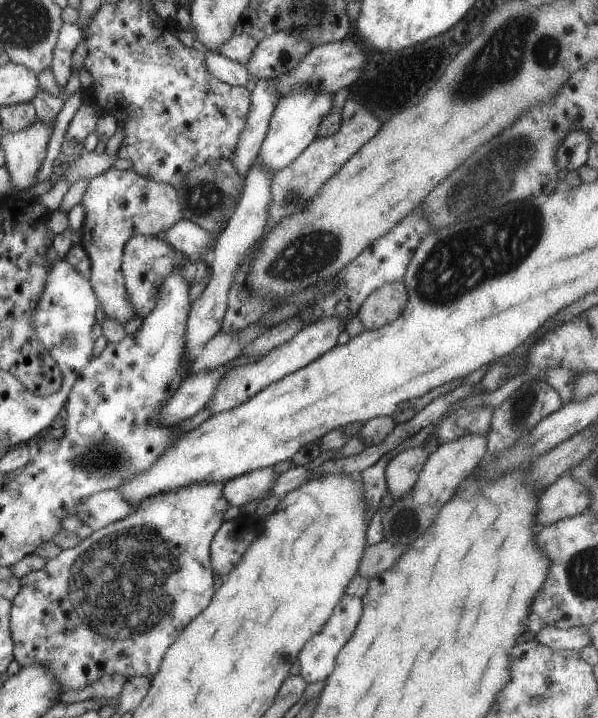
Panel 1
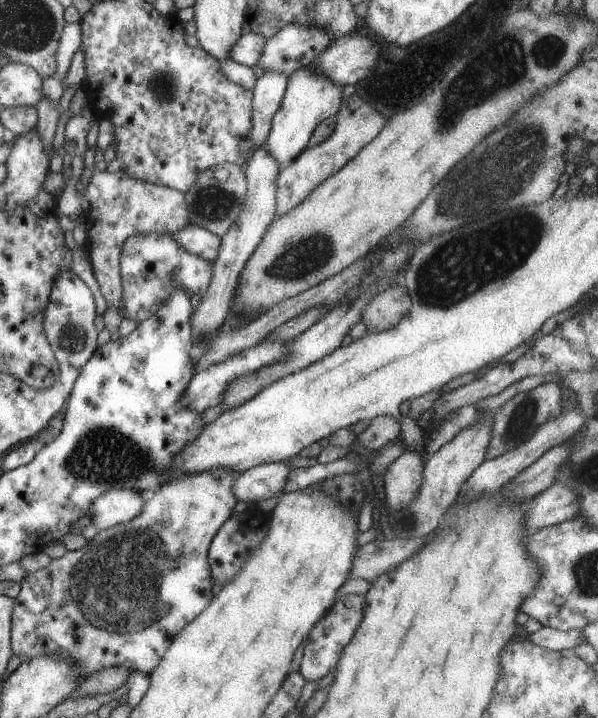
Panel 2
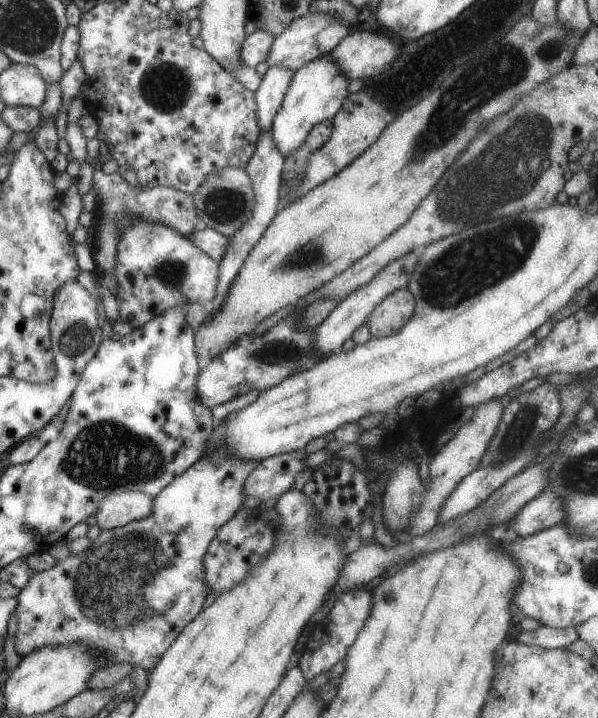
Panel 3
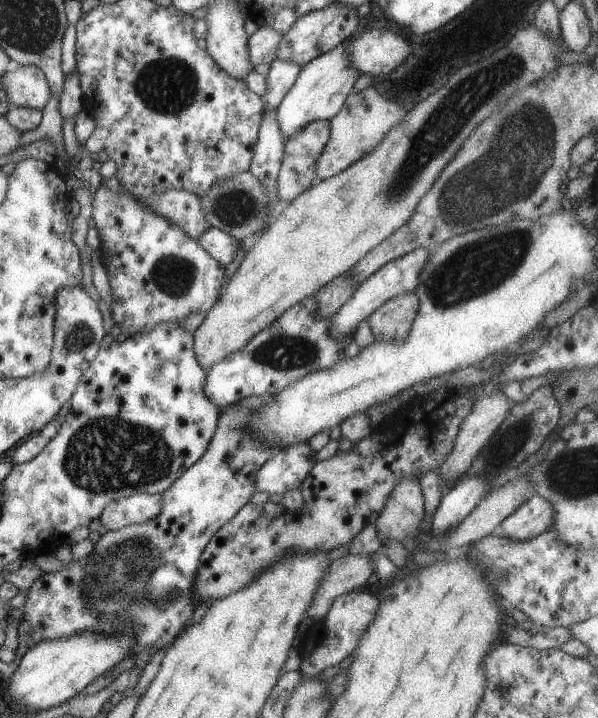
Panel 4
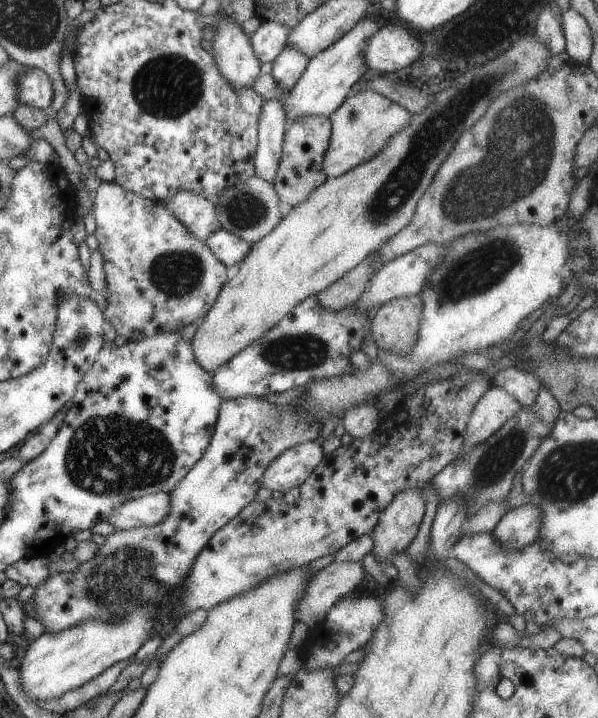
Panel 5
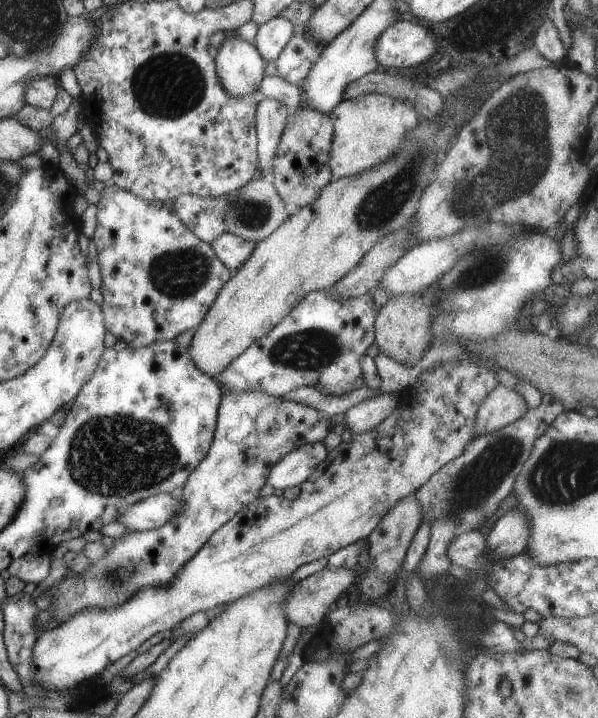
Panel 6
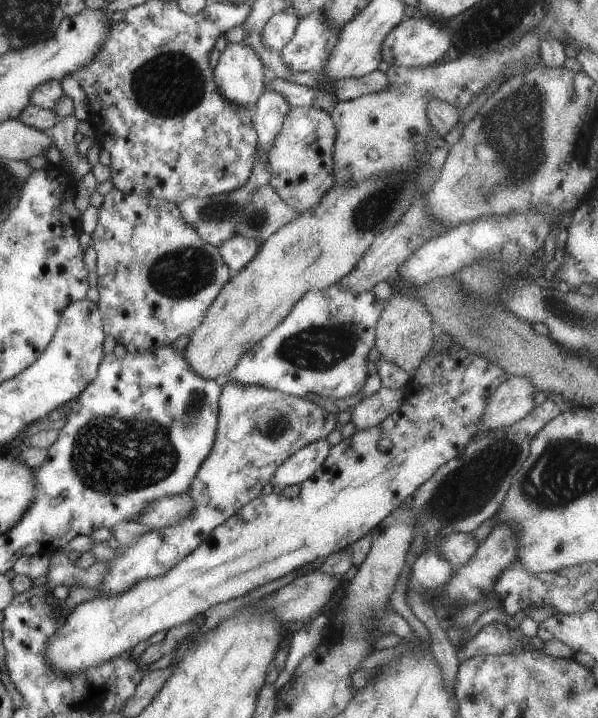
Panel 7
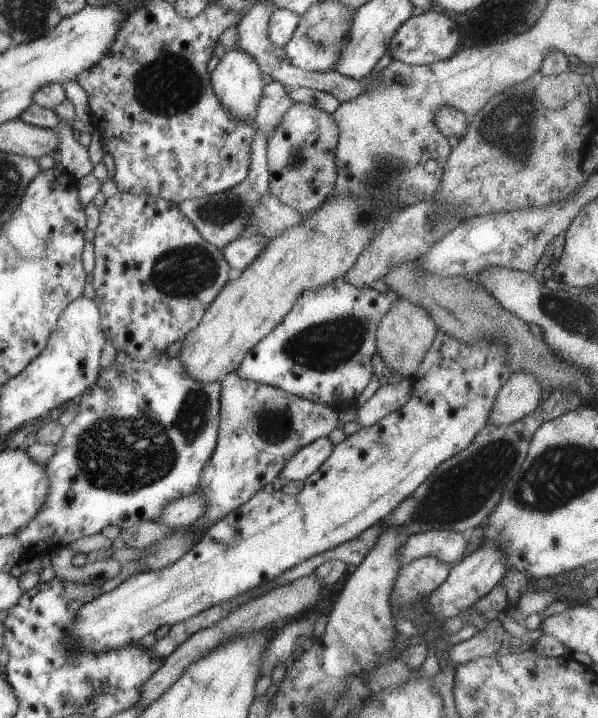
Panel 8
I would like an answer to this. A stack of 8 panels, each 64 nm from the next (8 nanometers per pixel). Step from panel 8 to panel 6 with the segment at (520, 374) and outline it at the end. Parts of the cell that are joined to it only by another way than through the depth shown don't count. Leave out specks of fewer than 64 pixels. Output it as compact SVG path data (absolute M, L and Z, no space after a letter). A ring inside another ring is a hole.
M495 386L477 408L471 438L501 429L523 416L527 408L519 392L509 390L507 386Z

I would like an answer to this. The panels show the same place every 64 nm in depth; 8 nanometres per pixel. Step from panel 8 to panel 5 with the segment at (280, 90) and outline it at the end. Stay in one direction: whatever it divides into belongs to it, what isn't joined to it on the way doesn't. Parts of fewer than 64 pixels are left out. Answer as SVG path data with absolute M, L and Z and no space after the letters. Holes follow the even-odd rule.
M270 99L264 100L259 110L253 175L265 182L273 182L275 178L286 128L281 103Z

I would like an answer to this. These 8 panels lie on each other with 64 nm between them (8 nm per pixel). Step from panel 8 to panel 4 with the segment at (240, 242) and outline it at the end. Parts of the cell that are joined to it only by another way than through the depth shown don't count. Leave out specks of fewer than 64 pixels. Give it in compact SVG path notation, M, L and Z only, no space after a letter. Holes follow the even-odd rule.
M209 227L197 240L222 267L233 261L236 252L242 248L240 241L215 227Z

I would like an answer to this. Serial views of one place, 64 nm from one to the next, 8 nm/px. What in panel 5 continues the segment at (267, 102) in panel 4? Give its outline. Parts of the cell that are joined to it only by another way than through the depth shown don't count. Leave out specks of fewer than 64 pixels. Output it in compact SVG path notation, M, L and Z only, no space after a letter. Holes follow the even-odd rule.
M286 46L281 53L272 61L273 68L270 76L275 80L279 90L290 90L297 82L297 78L301 76L307 62L307 58L303 52L299 52L293 46Z

